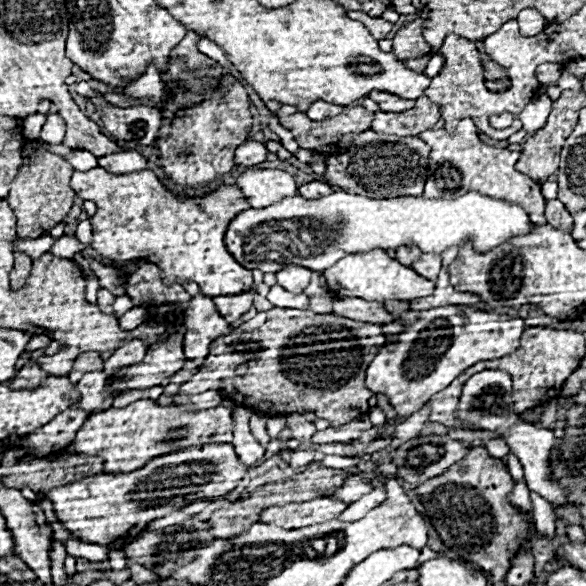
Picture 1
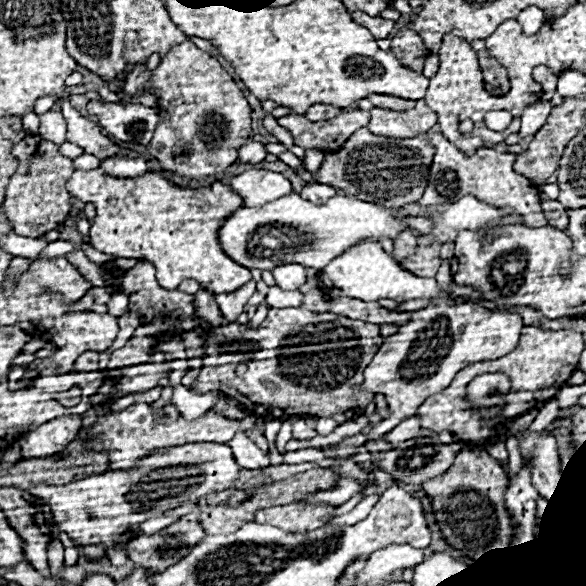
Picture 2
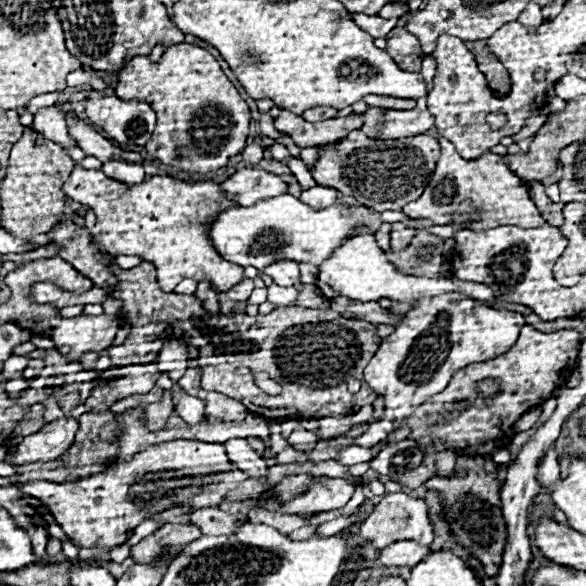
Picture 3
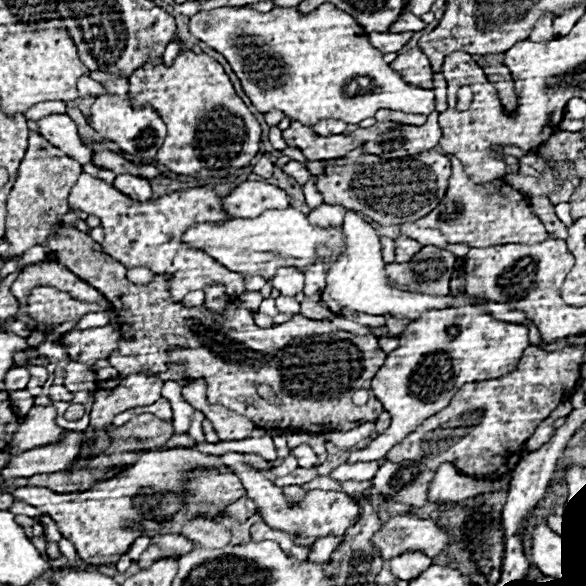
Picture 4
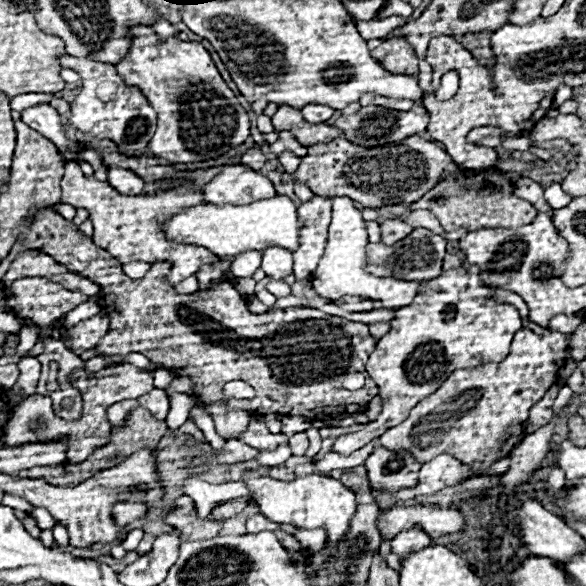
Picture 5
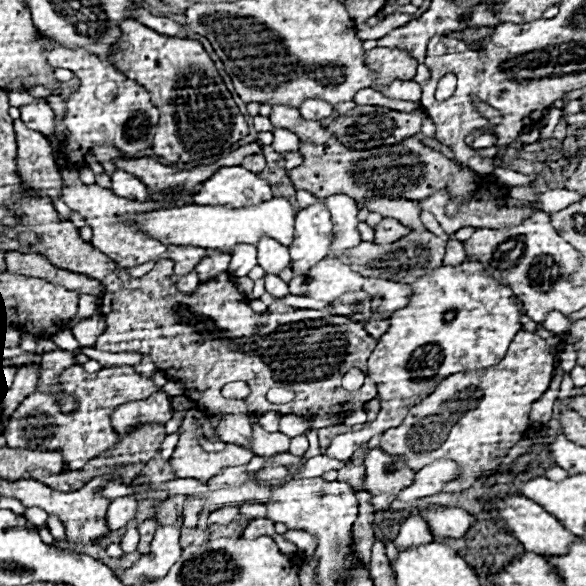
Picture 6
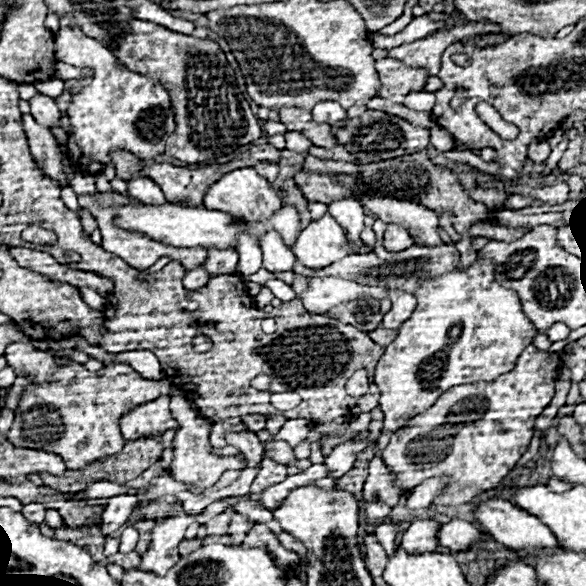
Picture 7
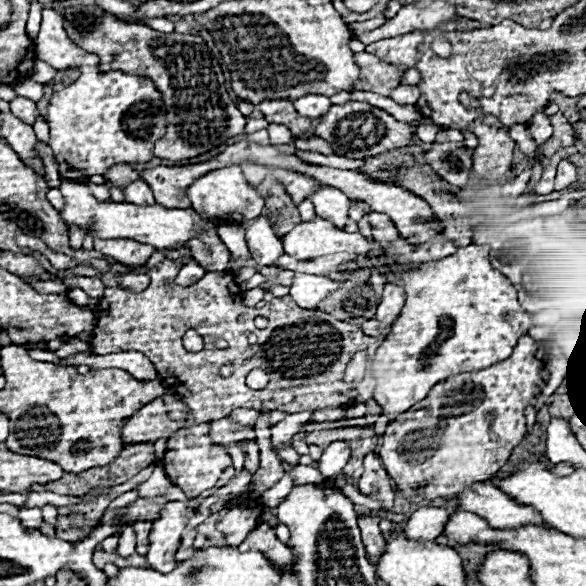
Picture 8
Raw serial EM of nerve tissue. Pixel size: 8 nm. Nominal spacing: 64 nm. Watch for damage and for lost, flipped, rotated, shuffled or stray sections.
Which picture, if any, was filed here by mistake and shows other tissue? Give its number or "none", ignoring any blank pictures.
none

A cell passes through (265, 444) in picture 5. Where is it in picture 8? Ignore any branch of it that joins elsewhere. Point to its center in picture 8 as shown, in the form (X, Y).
(288, 453)

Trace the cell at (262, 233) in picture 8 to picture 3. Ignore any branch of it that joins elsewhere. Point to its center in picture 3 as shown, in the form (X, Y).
(286, 273)

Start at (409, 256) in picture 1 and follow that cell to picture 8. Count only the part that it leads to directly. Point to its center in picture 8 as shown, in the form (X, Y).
(383, 230)

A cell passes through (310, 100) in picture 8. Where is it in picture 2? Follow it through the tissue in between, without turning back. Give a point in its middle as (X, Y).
(318, 113)

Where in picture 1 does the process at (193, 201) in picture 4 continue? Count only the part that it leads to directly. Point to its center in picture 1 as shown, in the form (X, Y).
(137, 218)

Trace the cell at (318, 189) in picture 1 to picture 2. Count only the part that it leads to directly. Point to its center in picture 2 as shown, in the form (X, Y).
(319, 194)

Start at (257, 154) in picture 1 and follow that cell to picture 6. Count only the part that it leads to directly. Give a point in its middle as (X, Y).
(256, 163)

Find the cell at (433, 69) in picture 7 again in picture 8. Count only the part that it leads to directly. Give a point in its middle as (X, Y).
(402, 52)

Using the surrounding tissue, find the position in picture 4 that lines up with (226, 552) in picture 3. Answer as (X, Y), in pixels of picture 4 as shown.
(229, 564)

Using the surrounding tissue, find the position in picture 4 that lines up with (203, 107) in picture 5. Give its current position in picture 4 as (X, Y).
(214, 119)

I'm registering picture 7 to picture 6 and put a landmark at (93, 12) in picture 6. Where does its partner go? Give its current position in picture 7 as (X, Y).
(111, 11)

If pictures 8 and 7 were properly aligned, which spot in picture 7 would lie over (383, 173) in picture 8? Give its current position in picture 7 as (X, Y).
(395, 181)

